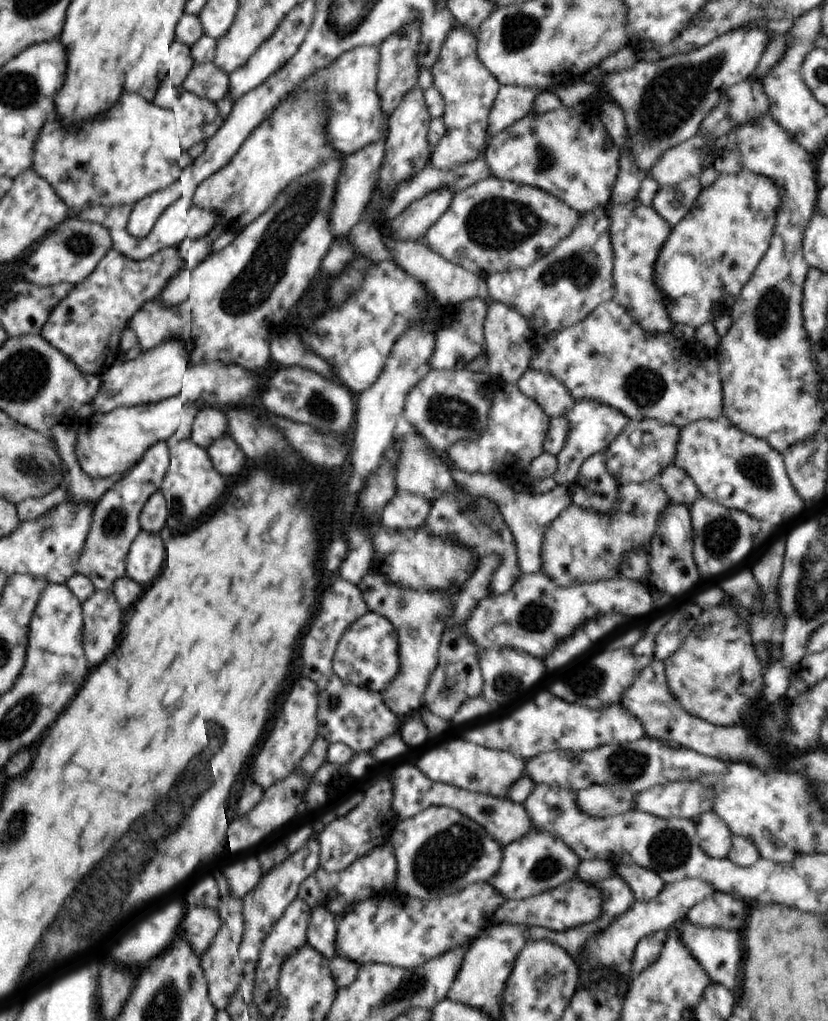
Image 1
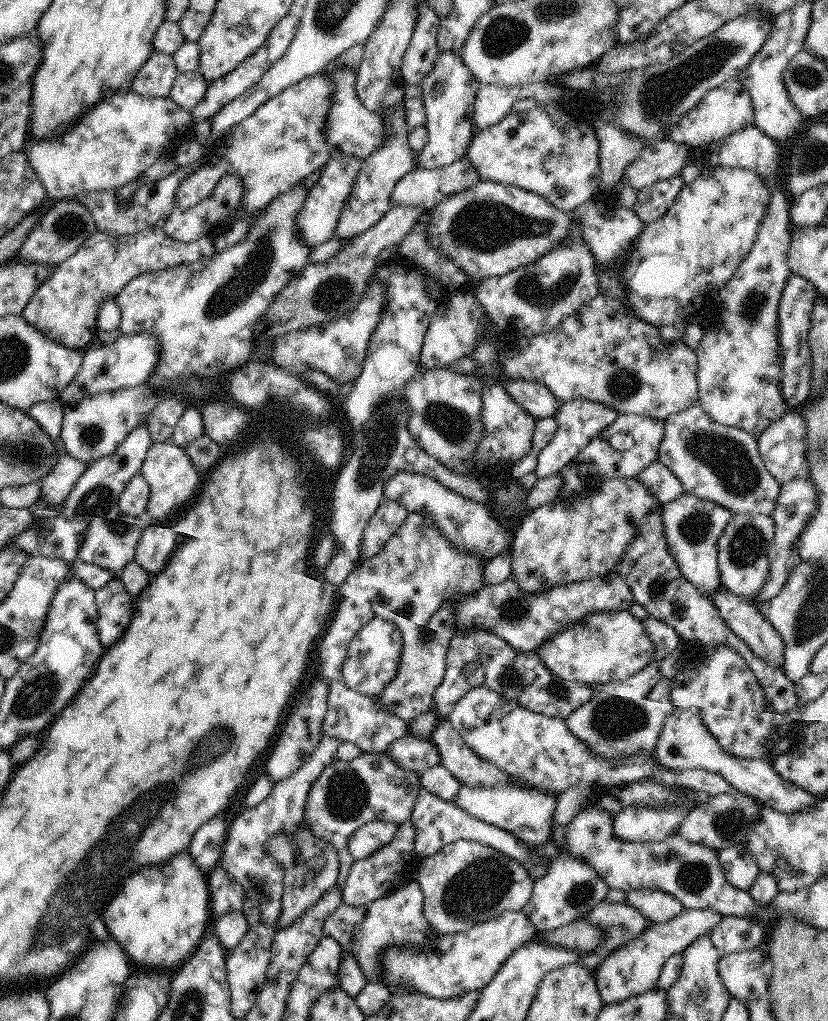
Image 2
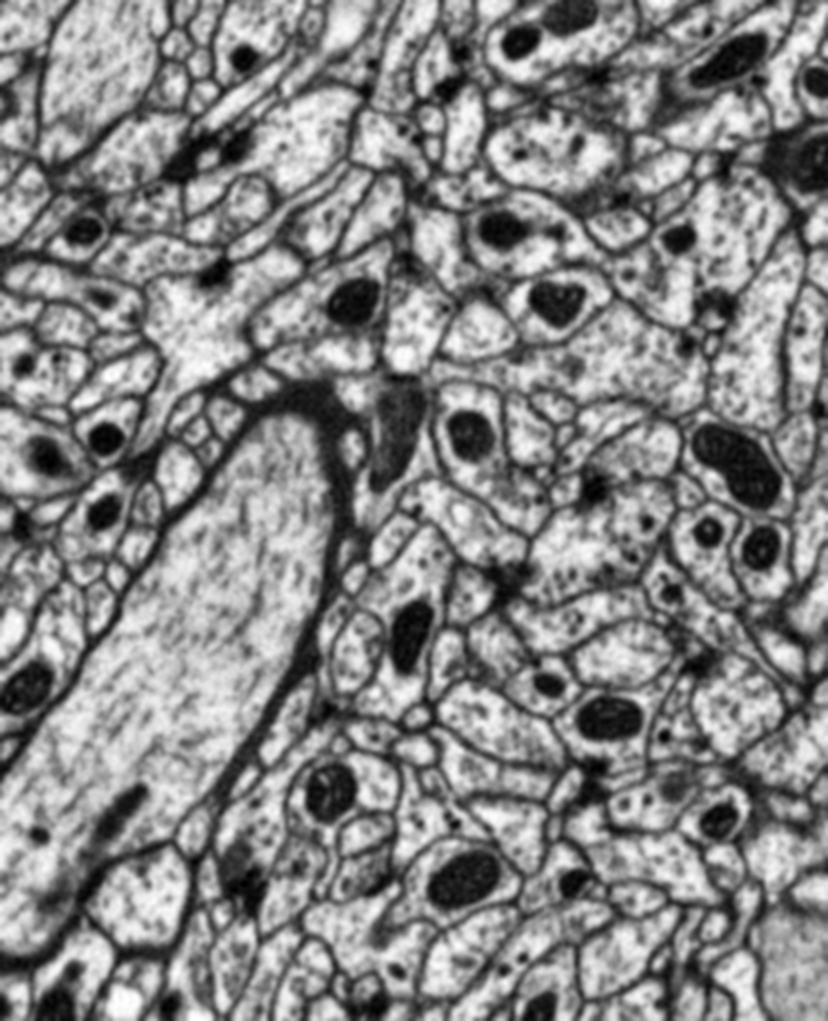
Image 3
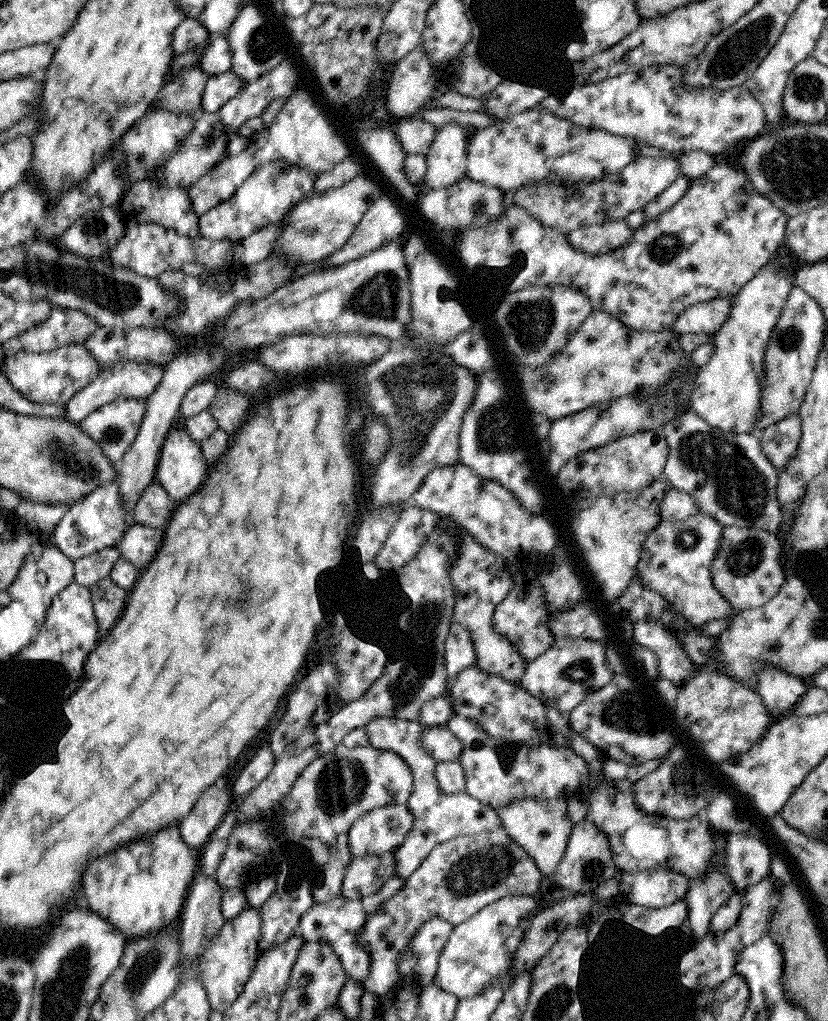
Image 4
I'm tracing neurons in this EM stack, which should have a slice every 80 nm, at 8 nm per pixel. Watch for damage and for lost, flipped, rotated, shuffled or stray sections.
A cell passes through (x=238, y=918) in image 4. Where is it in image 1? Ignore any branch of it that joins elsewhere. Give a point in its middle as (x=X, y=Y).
(x=222, y=967)

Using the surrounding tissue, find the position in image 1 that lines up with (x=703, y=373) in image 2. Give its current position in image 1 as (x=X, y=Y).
(x=724, y=377)

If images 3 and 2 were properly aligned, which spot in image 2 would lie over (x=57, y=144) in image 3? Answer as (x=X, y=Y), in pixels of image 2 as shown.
(x=42, y=140)

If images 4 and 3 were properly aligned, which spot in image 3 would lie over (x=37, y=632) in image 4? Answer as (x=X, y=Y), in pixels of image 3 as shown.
(x=31, y=635)

